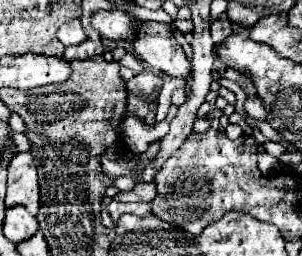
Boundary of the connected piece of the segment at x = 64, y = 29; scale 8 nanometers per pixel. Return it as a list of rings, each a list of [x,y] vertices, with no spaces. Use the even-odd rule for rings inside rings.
[[[71,21],[61,25],[61,29],[57,31],[57,39],[69,47],[69,45],[79,45],[81,41],[85,41],[85,29],[81,29],[81,21]]]

